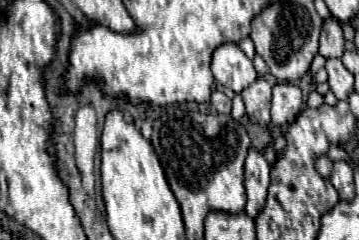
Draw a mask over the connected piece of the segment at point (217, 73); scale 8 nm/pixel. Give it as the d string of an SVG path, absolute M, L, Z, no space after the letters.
M233 42L221 44L213 52L211 72L213 72L215 84L229 86L237 94L257 80L257 72L253 68L253 62Z

